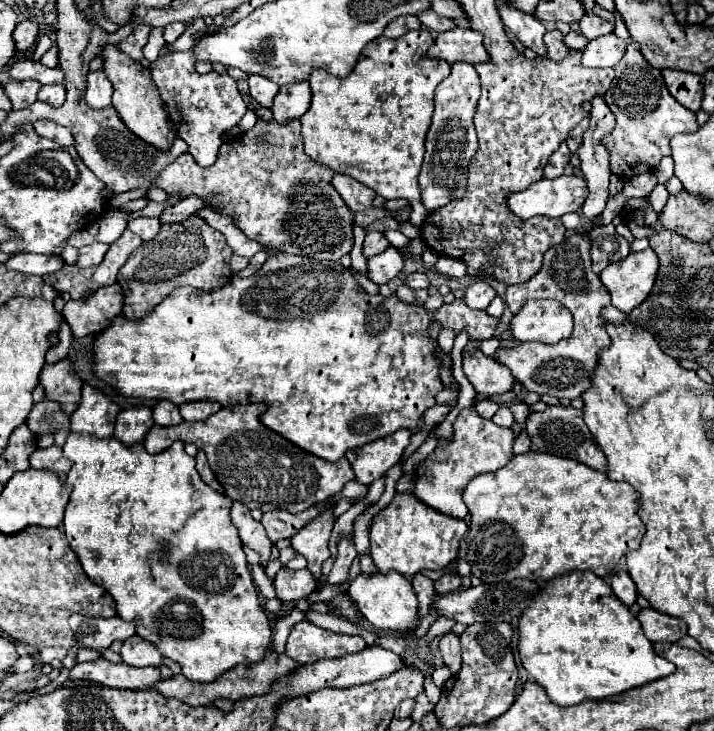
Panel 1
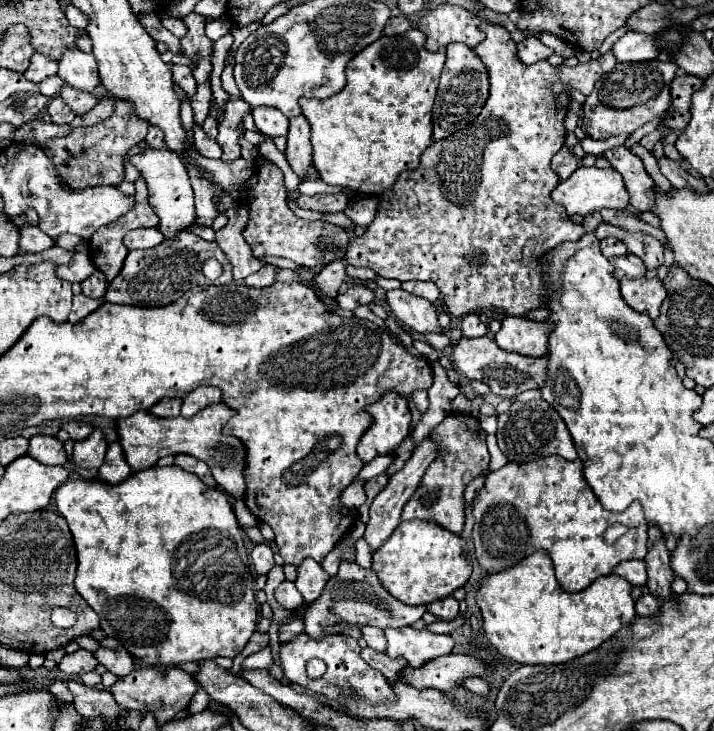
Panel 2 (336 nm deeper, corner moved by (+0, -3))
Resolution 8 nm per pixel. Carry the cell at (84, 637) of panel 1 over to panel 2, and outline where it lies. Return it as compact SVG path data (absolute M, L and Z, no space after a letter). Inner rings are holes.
M77 649L69 655L65 655L59 663L59 669L71 677L71 675L77 675L81 671L93 671L97 667L97 659L93 659L93 653L91 651L85 651L85 649Z

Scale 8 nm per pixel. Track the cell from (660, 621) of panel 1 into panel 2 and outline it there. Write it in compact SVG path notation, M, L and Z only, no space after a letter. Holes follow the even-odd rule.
M649 593L636 600L635 610L639 617L653 617L658 614L663 603L663 599Z

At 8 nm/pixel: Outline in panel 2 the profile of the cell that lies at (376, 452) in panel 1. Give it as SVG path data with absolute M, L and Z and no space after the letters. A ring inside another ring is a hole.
M393 391L385 393L377 403L369 405L367 411L375 421L357 445L357 457L363 463L395 451L411 433L411 413L405 397Z

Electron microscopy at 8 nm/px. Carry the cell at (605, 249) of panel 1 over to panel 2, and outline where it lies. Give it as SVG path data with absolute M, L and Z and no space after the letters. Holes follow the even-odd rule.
M613 237L601 241L601 251L603 251L603 255L605 255L607 259L619 257L619 255L627 255L627 247L625 247L619 239L613 239Z

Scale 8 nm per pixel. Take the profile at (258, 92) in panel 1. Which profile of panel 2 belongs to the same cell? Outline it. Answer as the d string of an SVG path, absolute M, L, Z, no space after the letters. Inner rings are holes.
M255 107L255 109L251 109L251 115L261 133L265 133L269 137L287 135L289 119L285 115L281 115L281 111L277 111L275 107Z

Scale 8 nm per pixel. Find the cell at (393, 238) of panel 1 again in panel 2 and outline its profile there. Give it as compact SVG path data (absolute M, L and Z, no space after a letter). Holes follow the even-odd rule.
M326 213L323 219L329 221L329 223L335 223L335 225L341 225L343 229L349 229L351 233L353 233L353 229L355 229L355 223L353 223L345 213Z

